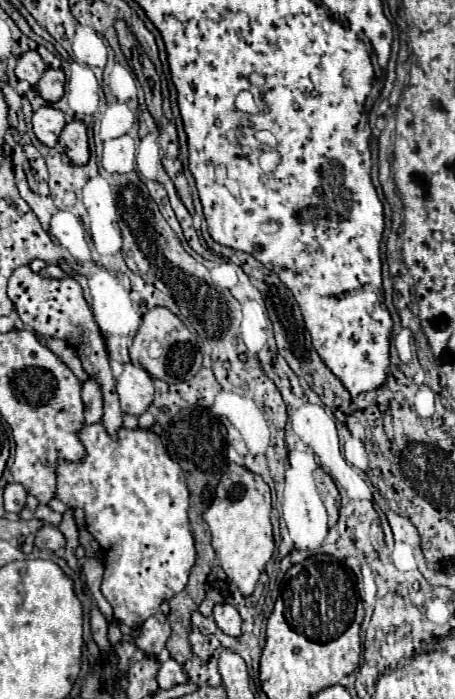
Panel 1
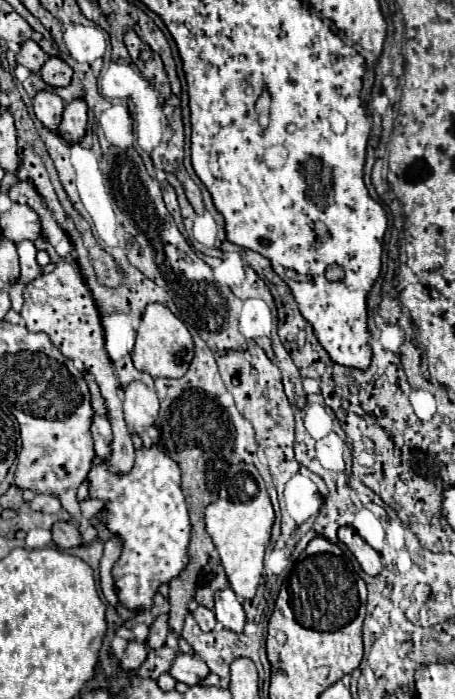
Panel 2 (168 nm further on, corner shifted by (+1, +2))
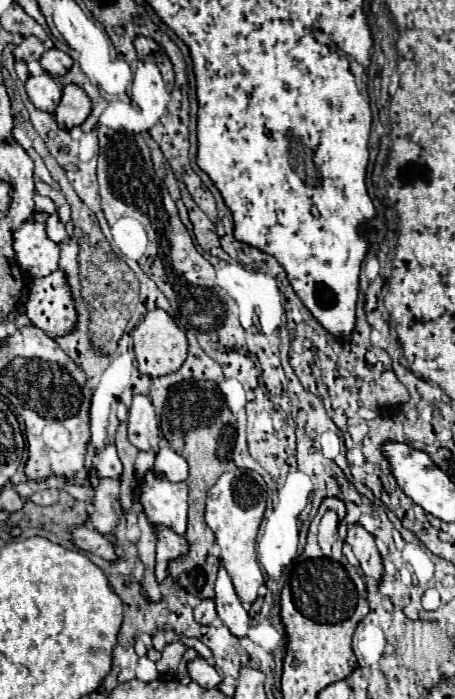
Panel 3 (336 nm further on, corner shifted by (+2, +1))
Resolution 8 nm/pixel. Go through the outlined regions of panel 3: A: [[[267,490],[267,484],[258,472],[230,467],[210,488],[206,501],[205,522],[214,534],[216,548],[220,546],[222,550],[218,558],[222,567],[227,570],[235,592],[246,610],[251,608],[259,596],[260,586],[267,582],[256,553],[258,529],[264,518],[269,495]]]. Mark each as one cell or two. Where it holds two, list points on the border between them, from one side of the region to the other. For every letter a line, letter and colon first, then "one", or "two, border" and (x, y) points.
A: one

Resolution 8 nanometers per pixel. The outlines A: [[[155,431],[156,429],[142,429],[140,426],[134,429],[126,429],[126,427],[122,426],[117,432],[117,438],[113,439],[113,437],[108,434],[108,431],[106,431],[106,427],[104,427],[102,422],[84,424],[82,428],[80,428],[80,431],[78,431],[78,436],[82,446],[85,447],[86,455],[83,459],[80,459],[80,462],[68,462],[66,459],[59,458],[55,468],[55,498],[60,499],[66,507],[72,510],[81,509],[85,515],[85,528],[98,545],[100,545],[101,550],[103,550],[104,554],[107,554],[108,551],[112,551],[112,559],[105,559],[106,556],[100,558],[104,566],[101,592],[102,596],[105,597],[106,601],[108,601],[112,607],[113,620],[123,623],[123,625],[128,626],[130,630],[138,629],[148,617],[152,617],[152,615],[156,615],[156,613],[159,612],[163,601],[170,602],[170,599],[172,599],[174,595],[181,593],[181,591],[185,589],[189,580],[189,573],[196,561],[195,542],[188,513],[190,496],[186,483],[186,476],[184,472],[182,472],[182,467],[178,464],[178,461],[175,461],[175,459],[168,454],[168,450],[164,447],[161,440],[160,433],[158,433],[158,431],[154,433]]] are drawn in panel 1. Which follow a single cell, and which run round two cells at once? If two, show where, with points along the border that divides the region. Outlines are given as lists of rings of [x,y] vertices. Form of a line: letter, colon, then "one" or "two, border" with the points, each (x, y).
A: one

